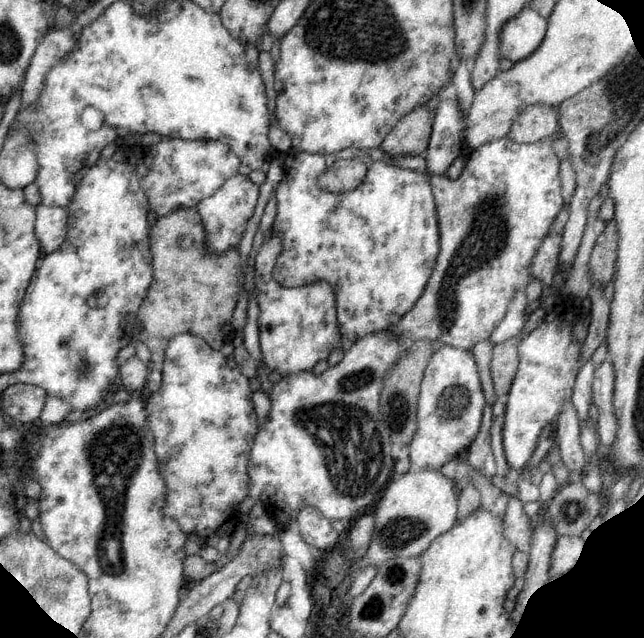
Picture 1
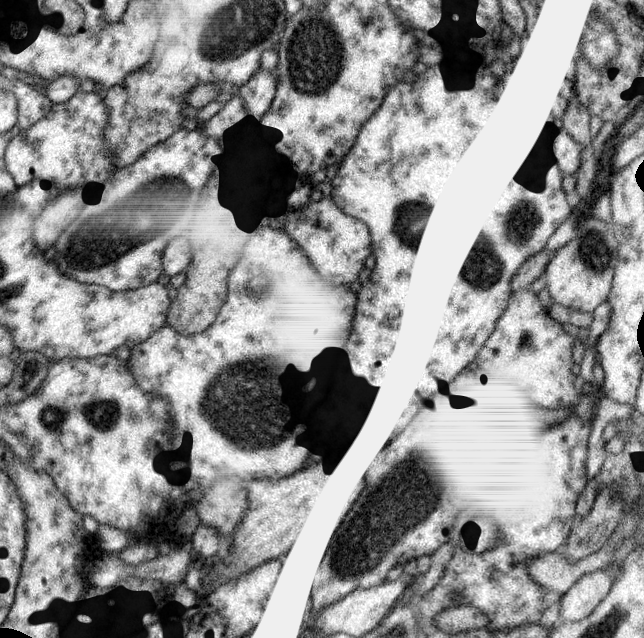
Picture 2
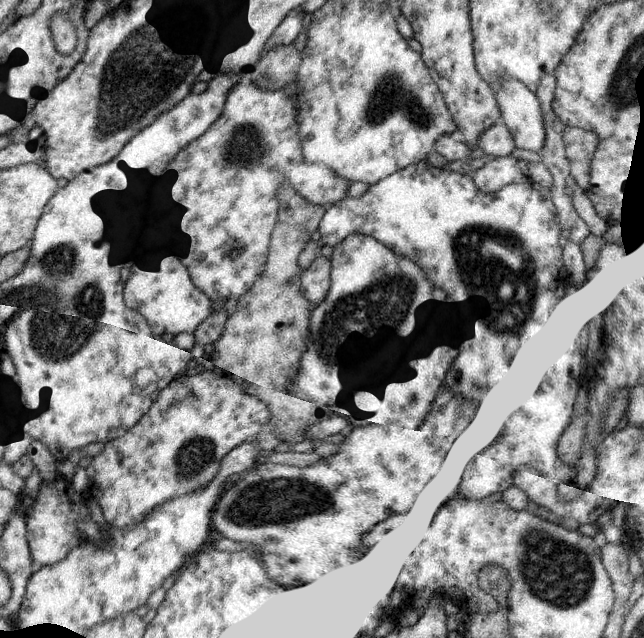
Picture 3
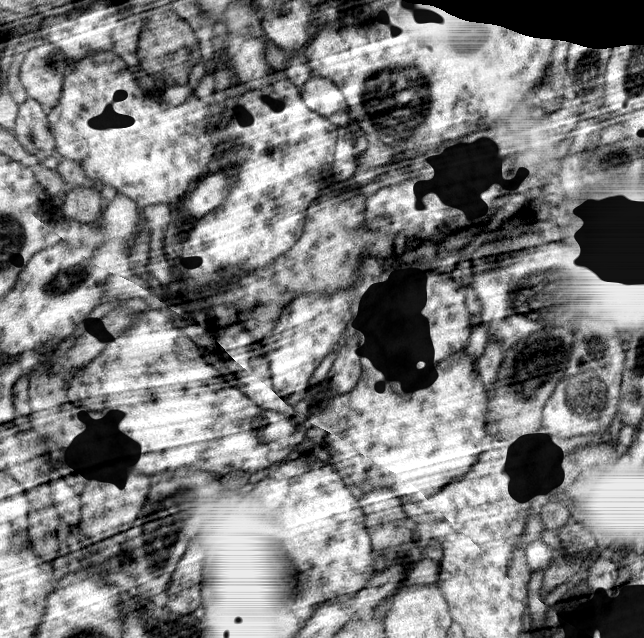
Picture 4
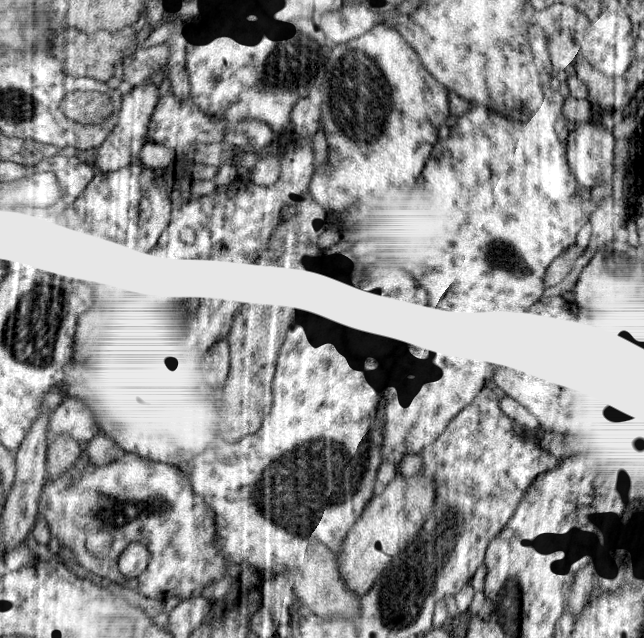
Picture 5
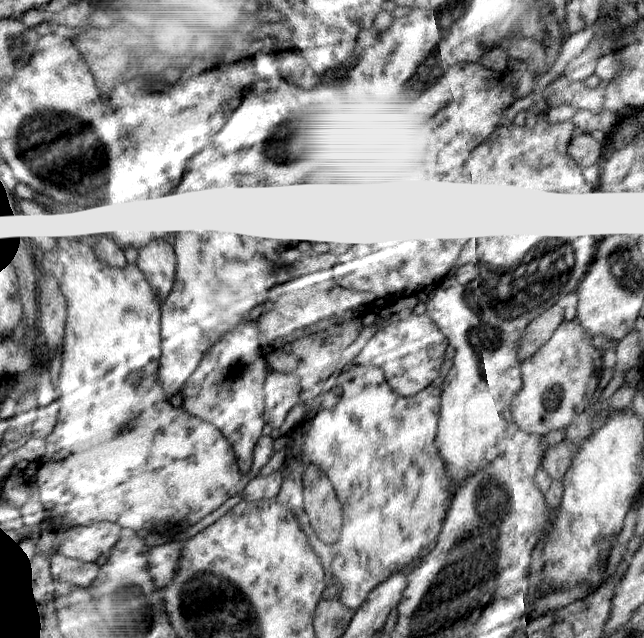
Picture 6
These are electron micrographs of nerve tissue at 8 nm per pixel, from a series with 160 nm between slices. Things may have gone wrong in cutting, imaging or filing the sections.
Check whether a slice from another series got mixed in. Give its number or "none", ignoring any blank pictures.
none

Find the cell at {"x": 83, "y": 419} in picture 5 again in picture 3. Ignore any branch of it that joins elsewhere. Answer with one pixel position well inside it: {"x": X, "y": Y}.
{"x": 502, "y": 169}

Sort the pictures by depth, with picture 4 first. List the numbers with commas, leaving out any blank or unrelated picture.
4, 1, 6, 3, 2, 5

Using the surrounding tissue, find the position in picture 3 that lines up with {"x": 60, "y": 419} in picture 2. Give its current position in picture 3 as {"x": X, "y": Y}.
{"x": 417, "y": 122}

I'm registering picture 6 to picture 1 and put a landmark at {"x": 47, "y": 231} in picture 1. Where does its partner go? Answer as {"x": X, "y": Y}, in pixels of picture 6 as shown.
{"x": 165, "y": 252}

